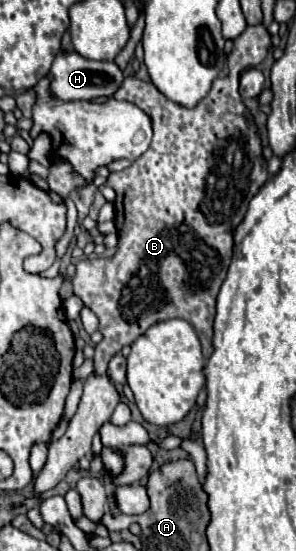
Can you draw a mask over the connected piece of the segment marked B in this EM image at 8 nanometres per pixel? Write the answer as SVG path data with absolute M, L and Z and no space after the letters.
M136 76L126 78L124 84L122 84L122 88L118 88L118 92L116 92L114 96L116 96L118 100L134 102L136 106L140 106L140 108L152 118L154 138L152 138L150 148L148 148L130 168L126 168L126 170L122 170L122 172L112 172L112 174L108 176L108 186L112 186L114 192L116 192L116 200L114 200L114 214L116 214L116 216L114 216L114 222L116 222L116 230L118 230L118 238L120 238L120 240L118 240L118 246L116 246L116 254L114 254L112 258L86 258L86 260L80 260L80 262L76 264L74 294L84 302L86 308L90 308L90 310L98 316L98 320L100 320L100 332L102 332L104 340L96 346L94 372L92 372L92 374L86 378L86 382L84 382L84 394L82 394L82 398L80 398L80 404L78 404L78 410L76 410L74 418L72 418L70 424L68 424L66 434L64 434L60 440L56 440L54 444L50 444L48 460L46 460L42 472L40 472L40 474L34 478L34 482L32 482L32 484L34 484L34 490L32 490L32 496L34 496L34 498L42 498L44 492L56 488L56 484L58 484L60 480L64 480L64 476L68 474L68 470L74 468L74 464L78 464L78 460L80 460L82 456L90 454L90 446L92 446L94 434L100 430L100 426L102 426L104 422L110 420L110 416L112 416L116 404L120 402L120 396L118 396L118 390L114 388L114 384L112 384L112 380L110 380L110 376L108 376L108 362L110 362L110 358L112 358L114 354L118 354L118 352L122 350L124 344L132 344L140 334L144 334L144 332L146 332L152 324L156 324L156 322L170 320L170 318L182 318L182 320L190 322L190 324L196 328L196 332L200 332L198 336L200 336L200 342L202 342L202 350L206 350L204 356L208 358L208 356L212 354L212 324L214 324L214 314L216 314L216 312L214 312L214 306L216 306L218 290L220 290L220 286L222 286L222 282L224 282L224 278L226 278L226 270L228 270L230 260L232 260L232 244L234 244L234 242L232 242L232 230L234 230L234 228L240 224L240 220L244 218L250 198L252 198L252 196L258 192L258 188L268 180L266 160L264 160L264 156L262 156L262 144L260 144L258 132L256 132L256 126L254 126L254 122L252 122L252 118L250 118L250 112L246 110L244 102L242 102L242 98L240 98L240 94L238 94L238 80L236 80L236 78L232 78L232 76L216 78L214 84L212 84L212 90L208 92L208 96L204 96L204 98L198 102L198 106L194 106L194 108L186 108L186 106L180 106L180 104L168 100L152 82L142 82L142 80L138 80Z

